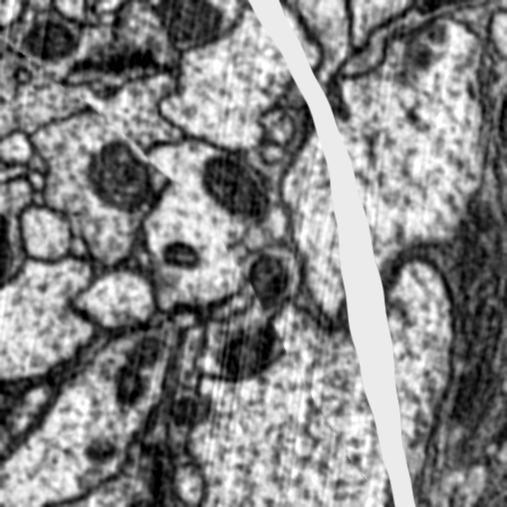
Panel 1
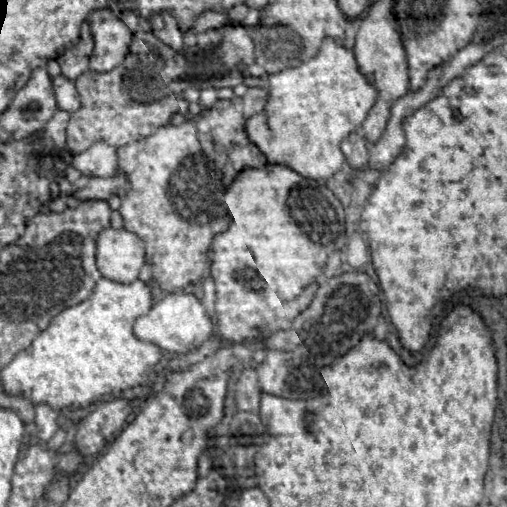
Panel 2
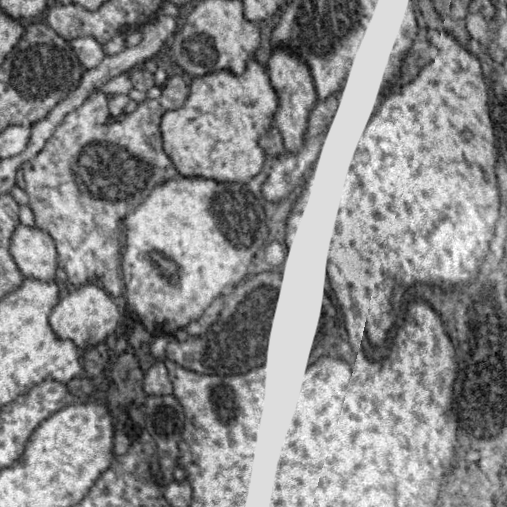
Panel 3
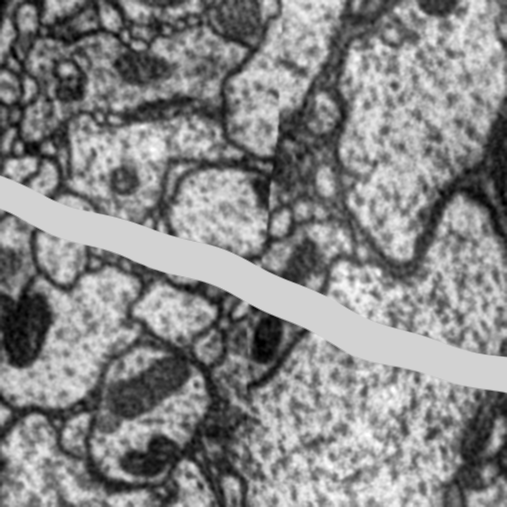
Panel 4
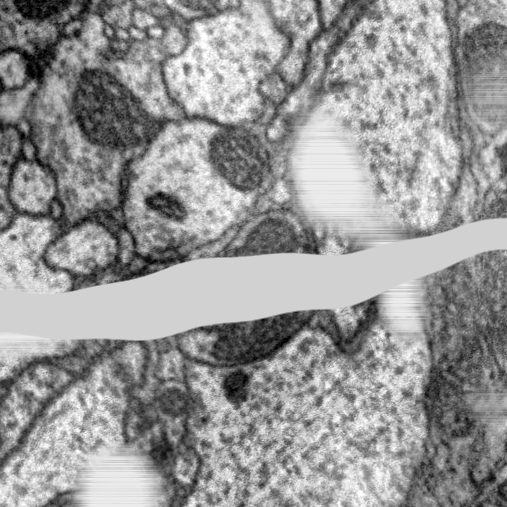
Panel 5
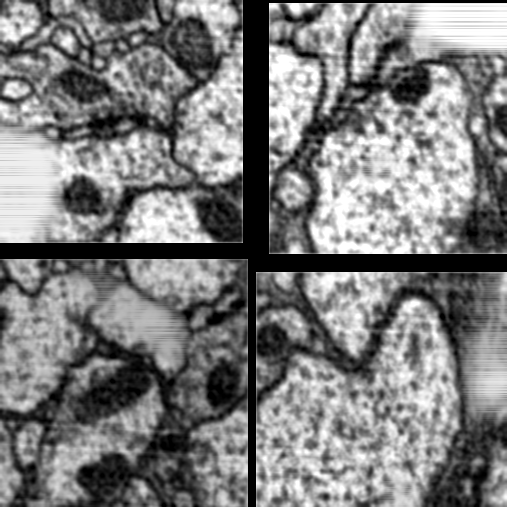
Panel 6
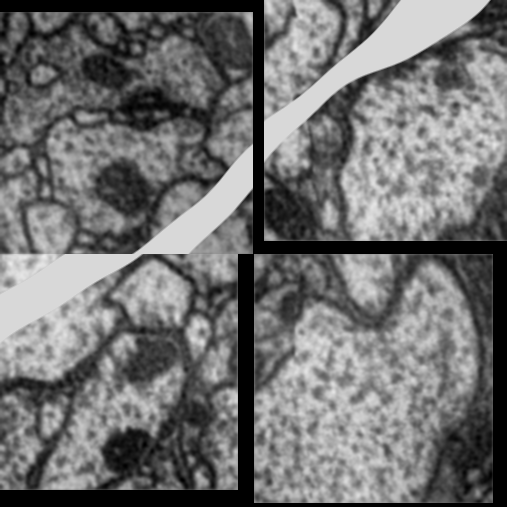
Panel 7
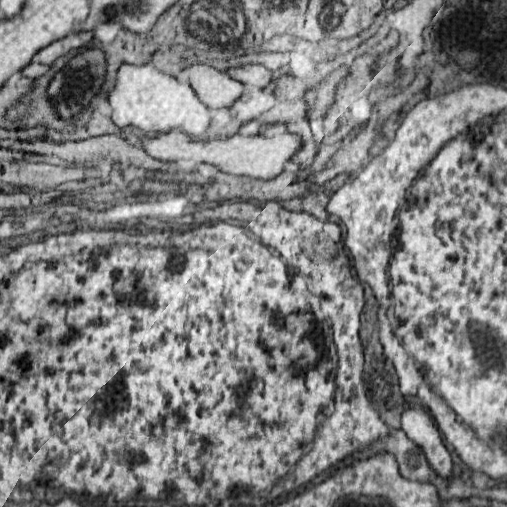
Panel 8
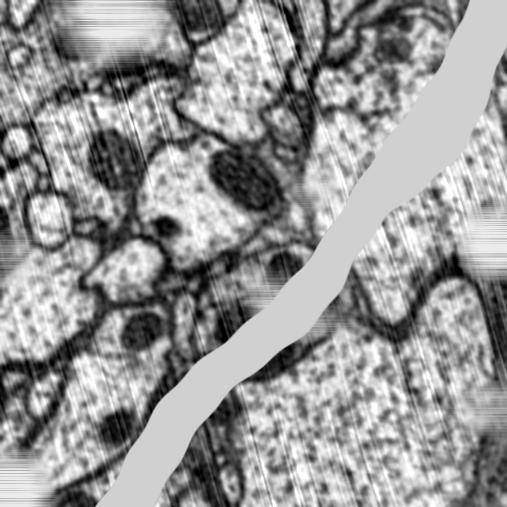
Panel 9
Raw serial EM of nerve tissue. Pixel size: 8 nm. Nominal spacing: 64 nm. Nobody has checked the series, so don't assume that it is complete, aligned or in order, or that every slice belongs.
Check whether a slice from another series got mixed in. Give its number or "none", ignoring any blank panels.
8

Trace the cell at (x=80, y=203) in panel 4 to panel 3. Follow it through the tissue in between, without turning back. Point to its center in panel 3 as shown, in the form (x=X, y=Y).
(x=35, y=252)

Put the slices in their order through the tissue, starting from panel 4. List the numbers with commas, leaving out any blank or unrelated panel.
4, 6, 7, 9, 1, 2, 5, 3

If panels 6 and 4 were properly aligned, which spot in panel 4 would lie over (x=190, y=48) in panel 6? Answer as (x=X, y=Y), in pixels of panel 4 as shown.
(x=236, y=23)

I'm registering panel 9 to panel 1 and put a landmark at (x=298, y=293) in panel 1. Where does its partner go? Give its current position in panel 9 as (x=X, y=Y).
(x=358, y=314)

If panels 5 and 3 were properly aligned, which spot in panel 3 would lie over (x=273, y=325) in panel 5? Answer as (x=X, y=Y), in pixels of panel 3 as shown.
(x=255, y=334)

